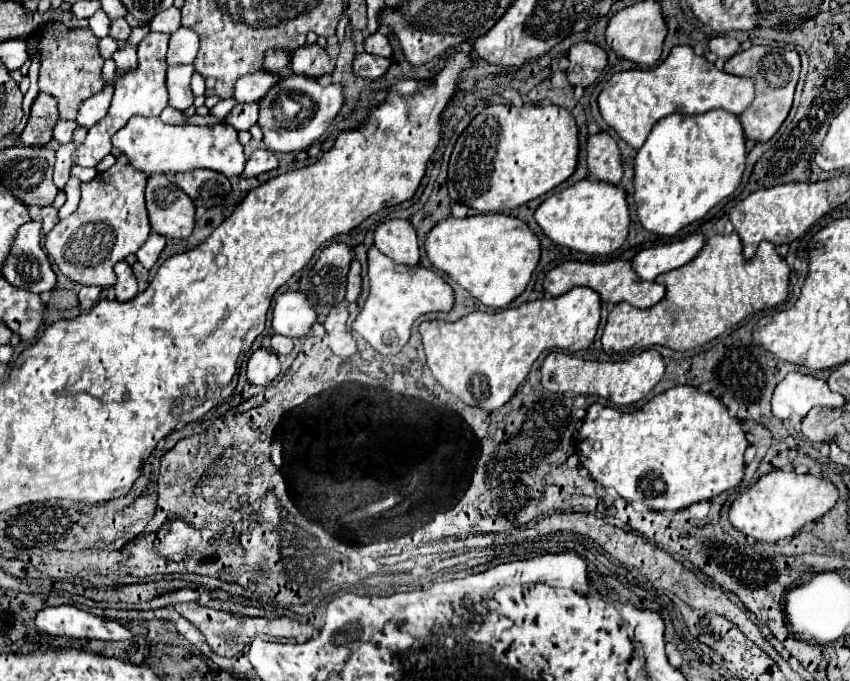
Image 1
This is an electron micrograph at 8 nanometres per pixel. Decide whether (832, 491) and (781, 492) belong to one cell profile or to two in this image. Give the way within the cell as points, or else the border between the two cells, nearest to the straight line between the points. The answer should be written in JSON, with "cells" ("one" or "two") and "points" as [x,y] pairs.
{"cells":"one","points":[[806,491]]}

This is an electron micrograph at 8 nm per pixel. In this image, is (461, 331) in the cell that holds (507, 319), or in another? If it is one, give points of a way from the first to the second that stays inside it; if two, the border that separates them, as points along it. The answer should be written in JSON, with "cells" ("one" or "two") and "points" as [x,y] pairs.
{"cells":"one","points":[[479,330]]}

